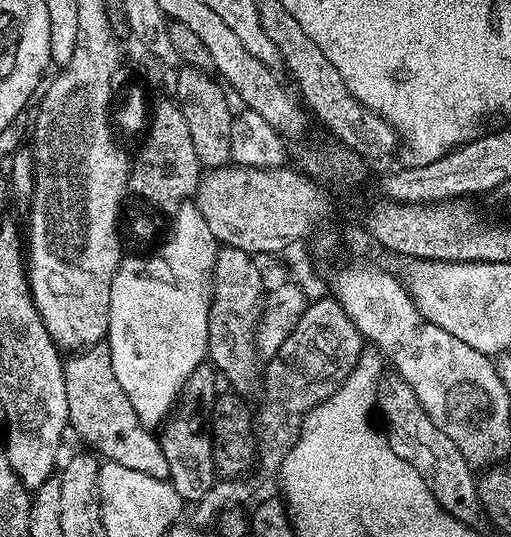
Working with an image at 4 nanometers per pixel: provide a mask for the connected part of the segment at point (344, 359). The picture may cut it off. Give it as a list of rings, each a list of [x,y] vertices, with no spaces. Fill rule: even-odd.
[[[326,297],[313,300],[305,308],[298,325],[275,356],[267,360],[262,373],[262,389],[265,391],[260,407],[257,406],[253,412],[252,428],[257,447],[256,470],[265,481],[266,499],[279,496],[282,461],[299,437],[305,416],[337,390],[361,360],[364,351],[357,324],[334,297]]]

